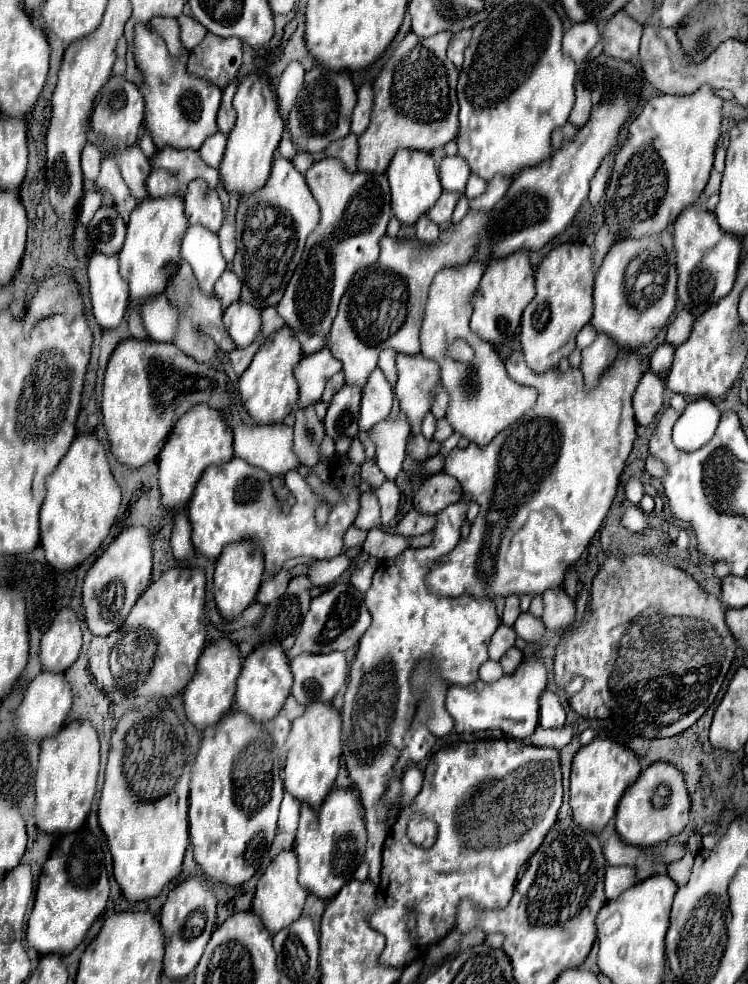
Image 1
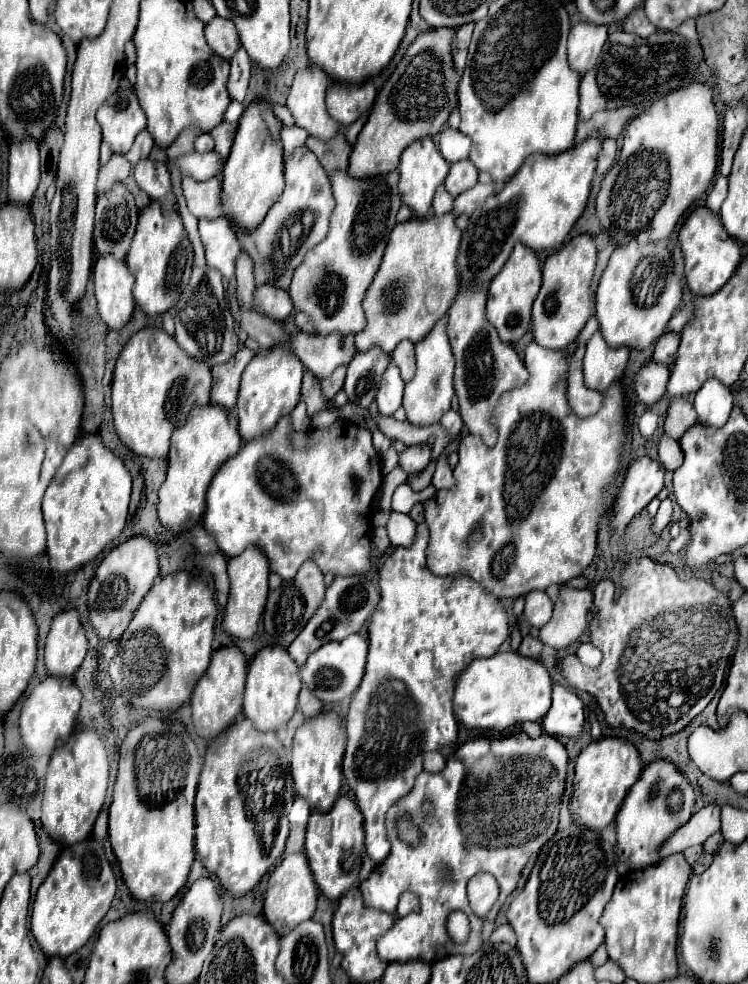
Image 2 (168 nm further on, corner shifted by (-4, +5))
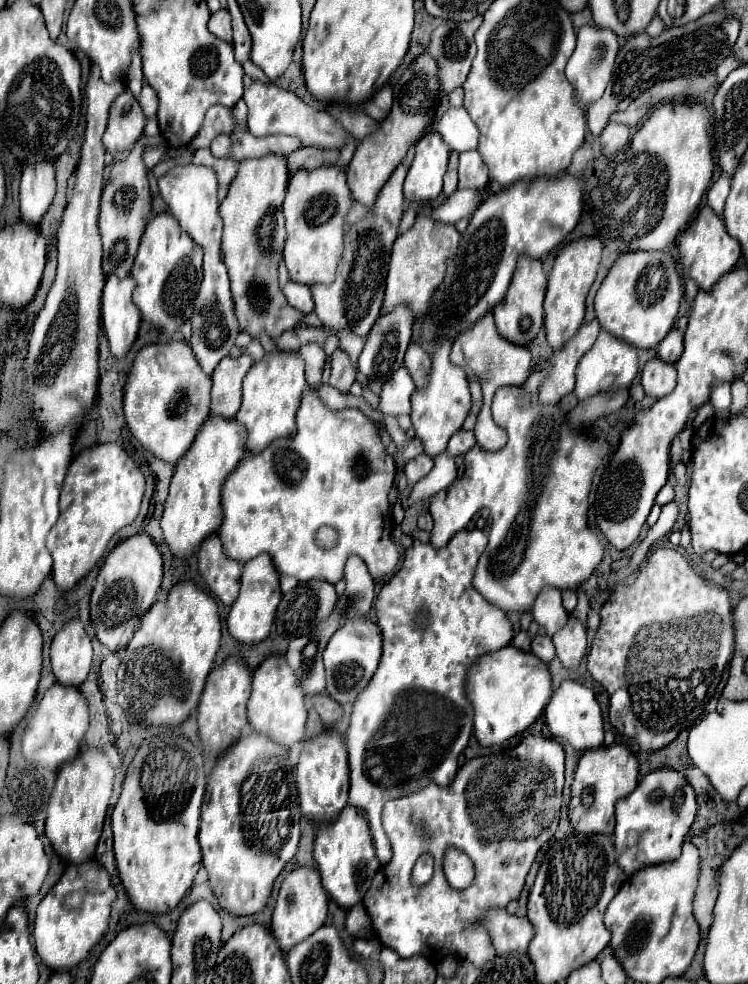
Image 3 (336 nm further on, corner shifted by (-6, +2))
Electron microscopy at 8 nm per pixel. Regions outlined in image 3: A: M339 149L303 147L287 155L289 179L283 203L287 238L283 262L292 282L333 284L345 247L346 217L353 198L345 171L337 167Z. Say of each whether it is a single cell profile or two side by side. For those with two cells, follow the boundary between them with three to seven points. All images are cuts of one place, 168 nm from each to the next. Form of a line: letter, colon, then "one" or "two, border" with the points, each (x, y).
A: two, border (336, 165), (323, 165), (312, 169), (300, 168), (291, 174)

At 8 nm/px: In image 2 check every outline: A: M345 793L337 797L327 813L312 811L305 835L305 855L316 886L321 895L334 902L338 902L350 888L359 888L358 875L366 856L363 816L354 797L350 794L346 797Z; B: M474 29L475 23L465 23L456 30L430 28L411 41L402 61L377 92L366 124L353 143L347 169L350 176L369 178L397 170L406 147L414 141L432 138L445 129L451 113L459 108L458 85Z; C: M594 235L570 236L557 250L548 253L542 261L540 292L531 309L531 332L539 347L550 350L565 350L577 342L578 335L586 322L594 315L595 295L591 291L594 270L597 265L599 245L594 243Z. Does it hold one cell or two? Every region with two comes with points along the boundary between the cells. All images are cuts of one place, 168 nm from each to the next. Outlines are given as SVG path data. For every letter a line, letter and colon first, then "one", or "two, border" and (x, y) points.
A: one
B: two, border (455, 30), (451, 41), (451, 53), (455, 68), (462, 72)
C: one

